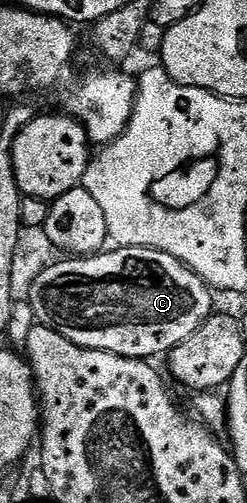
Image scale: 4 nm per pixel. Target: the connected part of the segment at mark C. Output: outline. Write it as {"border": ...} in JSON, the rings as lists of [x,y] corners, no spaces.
{"border":[[[114,247],[111,250],[111,253],[99,251],[73,259],[58,259],[41,271],[31,285],[28,300],[28,308],[34,312],[33,320],[39,325],[52,327],[52,331],[64,335],[64,339],[72,339],[72,343],[81,349],[108,351],[121,357],[155,359],[184,343],[184,339],[188,339],[188,335],[196,332],[215,312],[215,294],[210,286],[180,259],[144,247]]]}

